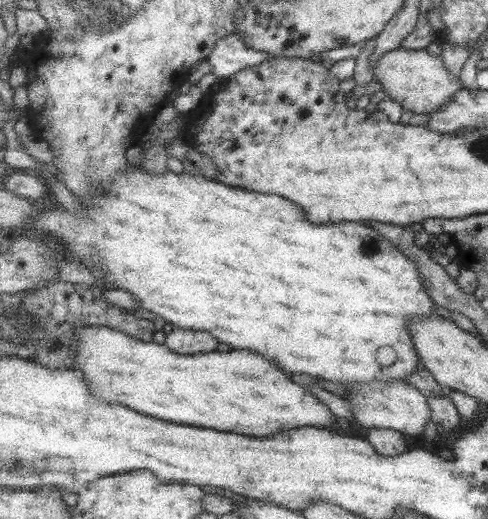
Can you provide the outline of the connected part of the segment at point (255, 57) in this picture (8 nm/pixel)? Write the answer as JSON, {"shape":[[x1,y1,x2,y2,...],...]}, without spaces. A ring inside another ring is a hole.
{"shape":[[234,33,223,38,206,60,211,64,210,72,224,80,229,76,235,76,239,70,267,62,272,55,270,52,249,47,242,34]]}

